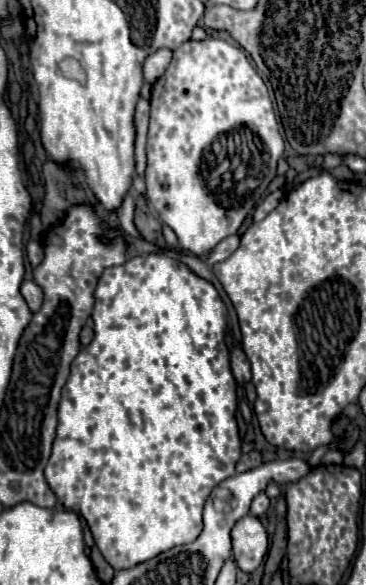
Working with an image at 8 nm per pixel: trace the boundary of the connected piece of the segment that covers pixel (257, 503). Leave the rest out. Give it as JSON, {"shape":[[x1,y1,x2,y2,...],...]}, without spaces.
{"shape":[[259,493,259,495,253,499,253,503,251,503,251,513,259,517,259,515,263,515,267,509,269,509,269,497,267,497,265,493]]}

